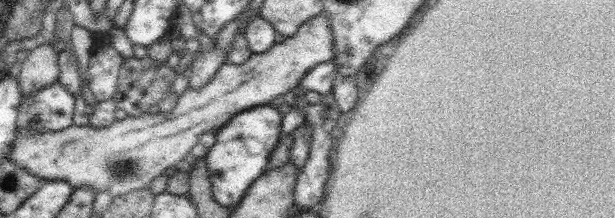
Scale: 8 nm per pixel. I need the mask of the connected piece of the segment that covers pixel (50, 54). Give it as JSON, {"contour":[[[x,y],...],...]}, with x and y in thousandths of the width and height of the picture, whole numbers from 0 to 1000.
{"contour":[[[75,193],[36,248],[36,303],[29,353],[37,436],[49,436],[94,372],[94,243],[88,229],[88,206],[88,193]]]}

